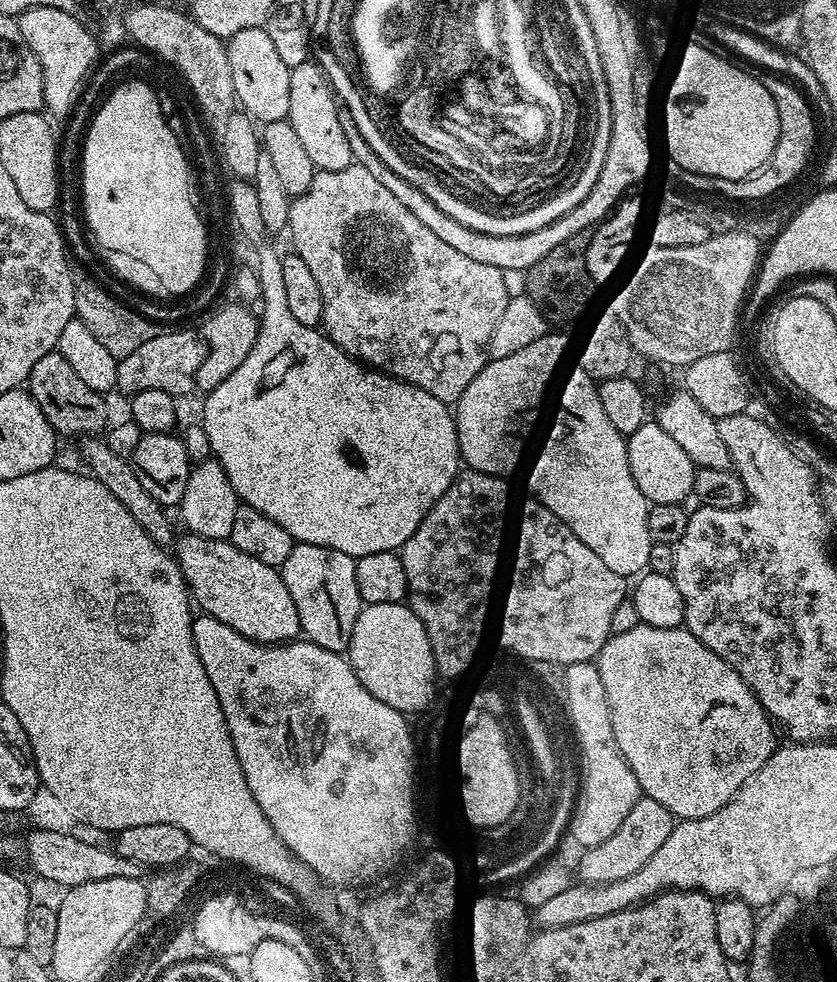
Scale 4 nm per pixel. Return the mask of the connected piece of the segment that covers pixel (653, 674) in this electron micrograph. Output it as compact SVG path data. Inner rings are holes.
M643 626L644 628L632 628L629 632L624 632L620 636L620 649L616 652L616 684L614 692L618 697L618 708L624 711L624 720L628 723L627 735L631 737L630 748L634 754L634 764L639 775L648 779L650 787L656 791L655 803L662 804L670 809L684 822L706 818L710 814L718 814L718 810L728 807L745 788L752 782L753 776L757 776L762 770L762 766L772 757L772 753L778 748L776 742L776 732L772 729L773 721L770 719L765 705L758 699L751 683L729 661L724 660L716 653L714 648L708 648L699 635L687 632L687 627L679 628L654 628Z

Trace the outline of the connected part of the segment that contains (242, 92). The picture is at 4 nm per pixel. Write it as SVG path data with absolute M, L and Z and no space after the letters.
M264 27L238 30L238 34L227 37L226 49L236 102L243 112L260 126L287 120L290 108L290 69L286 62L282 62L282 58L278 58L270 42L270 34L266 34Z

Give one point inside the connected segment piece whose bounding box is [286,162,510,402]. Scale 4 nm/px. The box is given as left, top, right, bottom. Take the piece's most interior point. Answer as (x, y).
(394, 296)

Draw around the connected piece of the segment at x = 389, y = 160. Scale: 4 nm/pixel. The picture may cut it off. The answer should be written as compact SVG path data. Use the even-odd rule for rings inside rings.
M323 42L313 43L310 48L310 56L326 74L332 87L332 93L342 105L343 111L348 112L350 118L354 118L354 126L358 126L358 134L362 134L366 146L370 146L370 150L374 150L374 154L378 154L380 161L390 170L394 170L394 174L398 174L398 178L402 178L406 182L410 182L410 186L422 190L422 194L426 194L426 198L430 198L430 202L434 202L434 206L438 206L438 210L442 210L442 214L450 214L450 218L454 218L454 222L462 222L462 226L468 228L468 222L463 221L468 216L468 212L474 211L475 207L462 202L462 198L454 198L454 194L450 194L450 190L442 190L442 186L438 186L434 182L434 178L430 174L426 174L426 170L418 170L418 166L410 166L410 162L406 162L402 158L402 154L398 154L398 150L394 150L394 146L390 146L390 142L380 133L378 126L374 126L373 109L368 109L363 94L356 89L355 82L348 77L347 71L349 69L340 64L338 58L334 58L334 54L330 54L327 44Z

